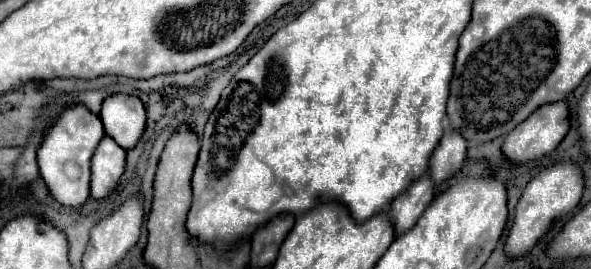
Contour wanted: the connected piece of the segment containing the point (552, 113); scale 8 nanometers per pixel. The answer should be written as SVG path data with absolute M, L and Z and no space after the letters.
M560 99L560 101L554 101L552 105L542 105L540 109L536 109L536 113L532 113L528 119L524 119L520 125L516 125L516 129L512 129L512 133L506 135L502 151L510 161L526 163L526 161L532 161L536 157L542 157L542 155L554 151L556 145L566 137L568 131L570 131L568 101Z

